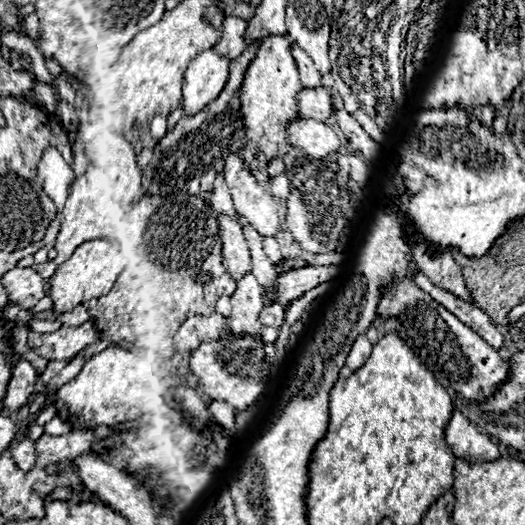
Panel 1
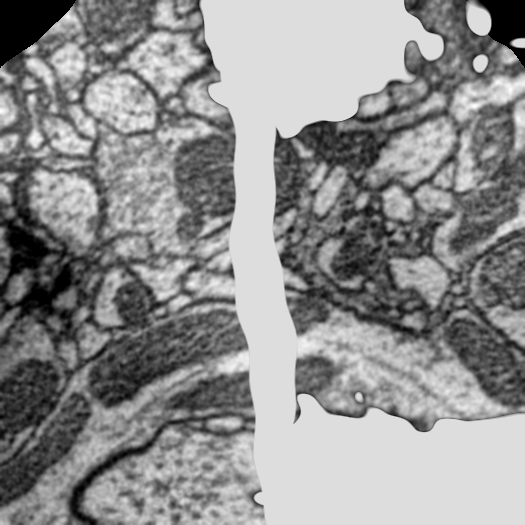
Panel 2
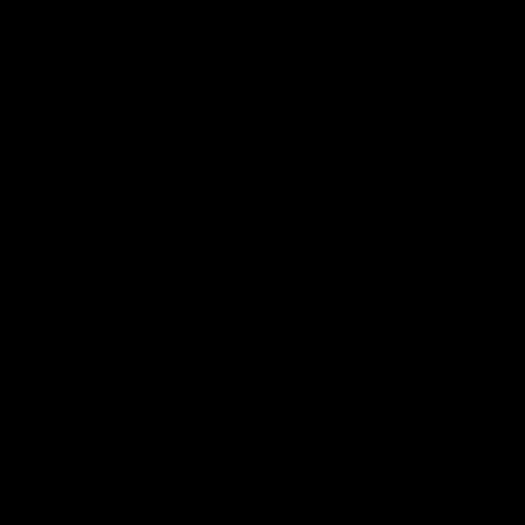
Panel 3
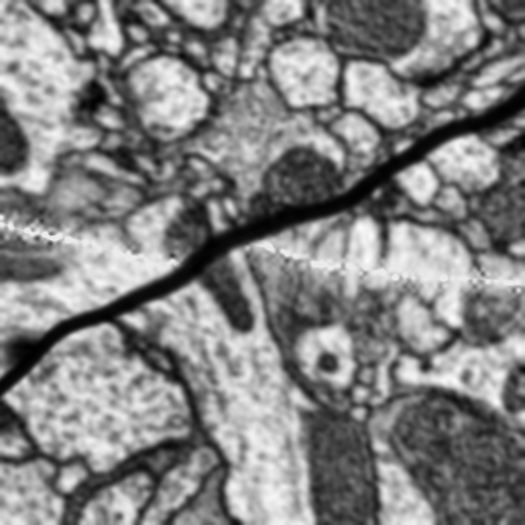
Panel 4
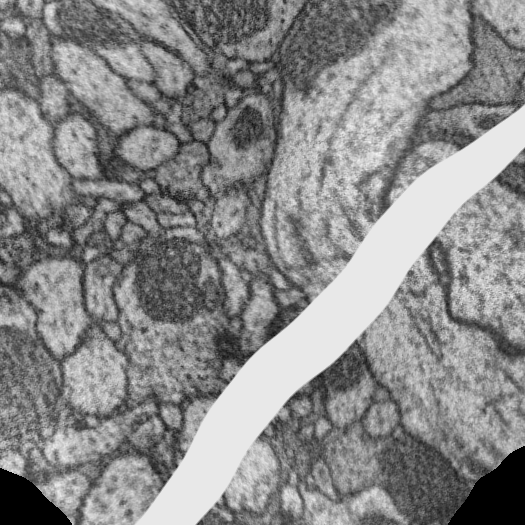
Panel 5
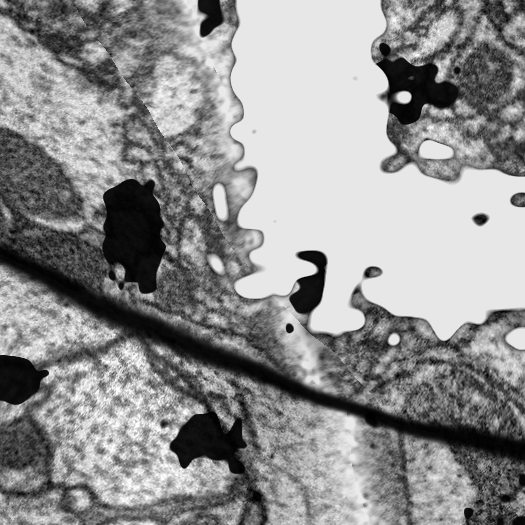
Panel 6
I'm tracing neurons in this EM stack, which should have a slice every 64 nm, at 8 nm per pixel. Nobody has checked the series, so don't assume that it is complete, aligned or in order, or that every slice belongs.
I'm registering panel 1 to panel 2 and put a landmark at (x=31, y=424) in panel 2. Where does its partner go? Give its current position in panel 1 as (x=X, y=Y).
(x=228, y=517)

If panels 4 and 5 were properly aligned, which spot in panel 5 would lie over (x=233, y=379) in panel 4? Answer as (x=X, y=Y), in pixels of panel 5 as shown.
(x=334, y=174)

